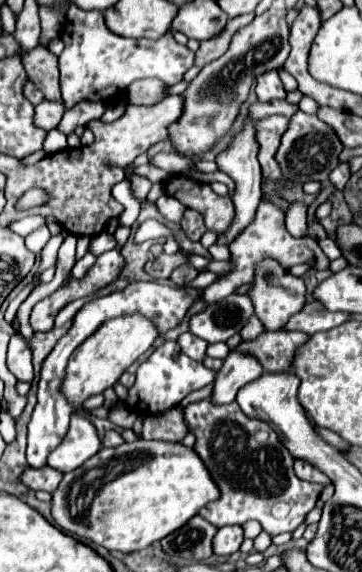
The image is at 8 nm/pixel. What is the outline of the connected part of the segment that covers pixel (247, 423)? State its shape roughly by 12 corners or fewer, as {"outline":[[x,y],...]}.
{"outline":[[235,402],[185,408],[221,492],[199,516],[293,532],[323,486]]}

